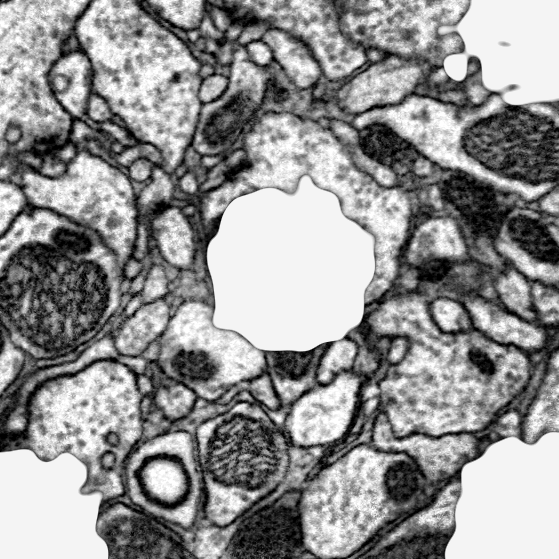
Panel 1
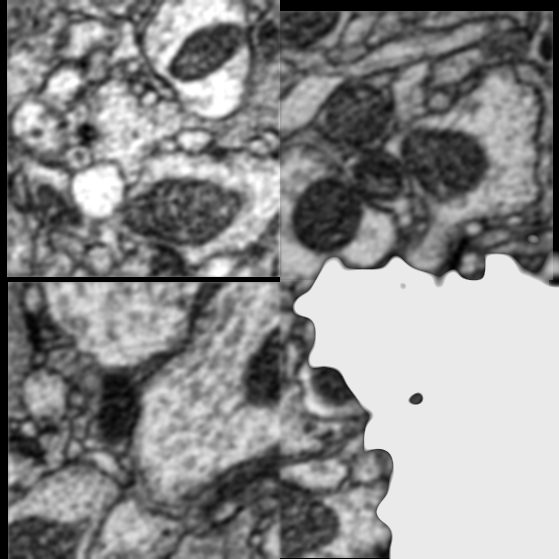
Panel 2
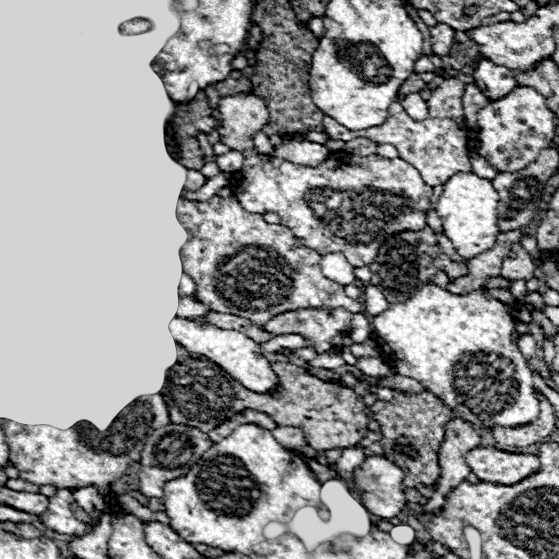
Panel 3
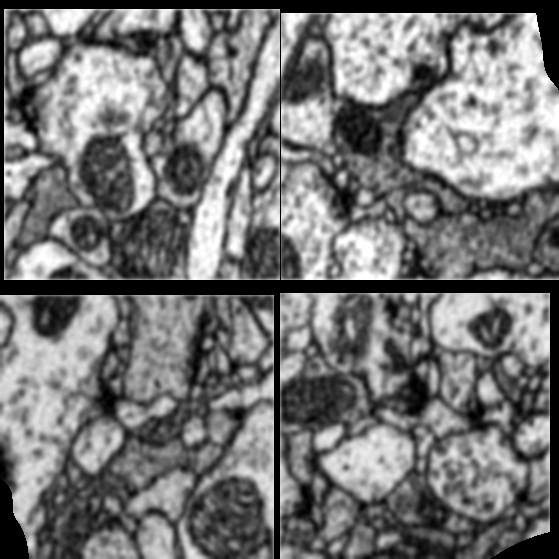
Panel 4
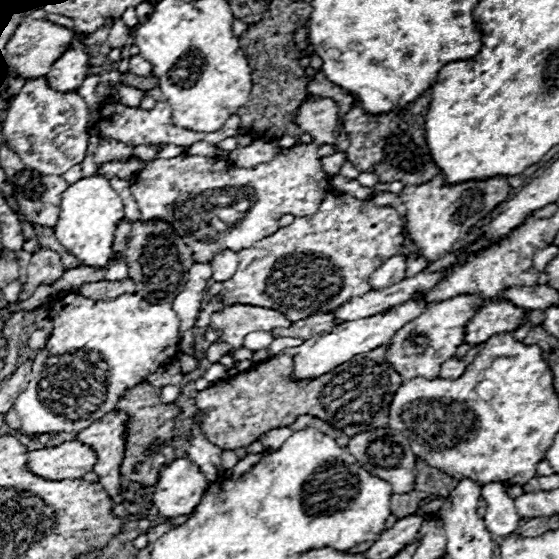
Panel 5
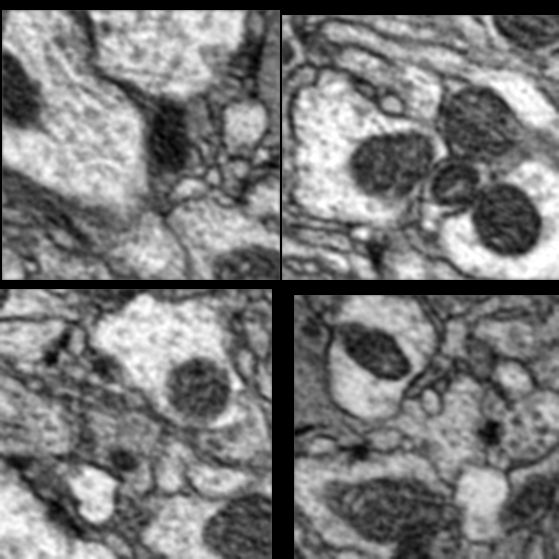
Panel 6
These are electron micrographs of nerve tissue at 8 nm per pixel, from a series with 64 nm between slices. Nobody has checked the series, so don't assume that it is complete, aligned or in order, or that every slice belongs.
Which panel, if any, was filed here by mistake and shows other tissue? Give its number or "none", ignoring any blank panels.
1

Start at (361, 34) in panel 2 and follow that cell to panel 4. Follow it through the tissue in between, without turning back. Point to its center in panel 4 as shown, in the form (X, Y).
(266, 165)

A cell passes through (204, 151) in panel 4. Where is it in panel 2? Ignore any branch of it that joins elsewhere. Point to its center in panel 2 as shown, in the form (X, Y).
(407, 89)

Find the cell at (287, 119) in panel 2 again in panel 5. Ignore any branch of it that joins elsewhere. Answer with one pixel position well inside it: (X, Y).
(318, 355)

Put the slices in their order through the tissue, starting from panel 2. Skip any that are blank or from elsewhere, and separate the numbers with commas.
2, 6, 3, 5, 4

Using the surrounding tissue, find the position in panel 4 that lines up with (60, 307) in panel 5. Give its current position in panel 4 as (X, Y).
(301, 511)

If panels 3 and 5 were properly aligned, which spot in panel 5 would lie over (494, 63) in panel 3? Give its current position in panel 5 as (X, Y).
(64, 63)

